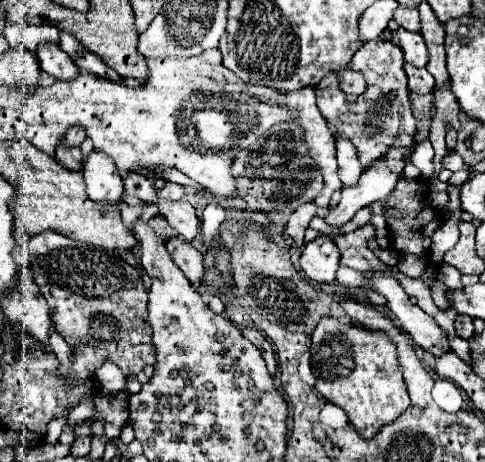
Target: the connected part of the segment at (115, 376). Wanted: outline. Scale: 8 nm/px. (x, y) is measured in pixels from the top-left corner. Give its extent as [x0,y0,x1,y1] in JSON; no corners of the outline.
[94,362,126,396]

